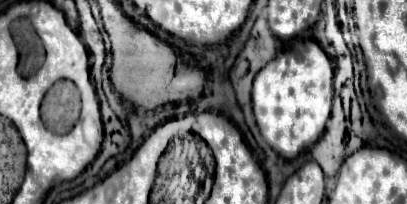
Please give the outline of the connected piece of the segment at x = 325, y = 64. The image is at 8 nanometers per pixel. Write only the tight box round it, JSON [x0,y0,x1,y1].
[252,40,332,160]

